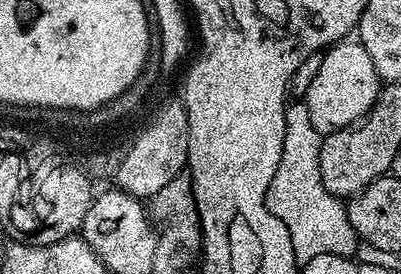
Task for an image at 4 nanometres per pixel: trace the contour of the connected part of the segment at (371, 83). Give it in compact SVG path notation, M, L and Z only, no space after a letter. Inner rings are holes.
M348 39L333 44L322 55L322 66L314 80L304 91L304 104L310 113L310 121L320 134L353 125L372 109L382 88L382 82L374 69L370 55L359 41Z

